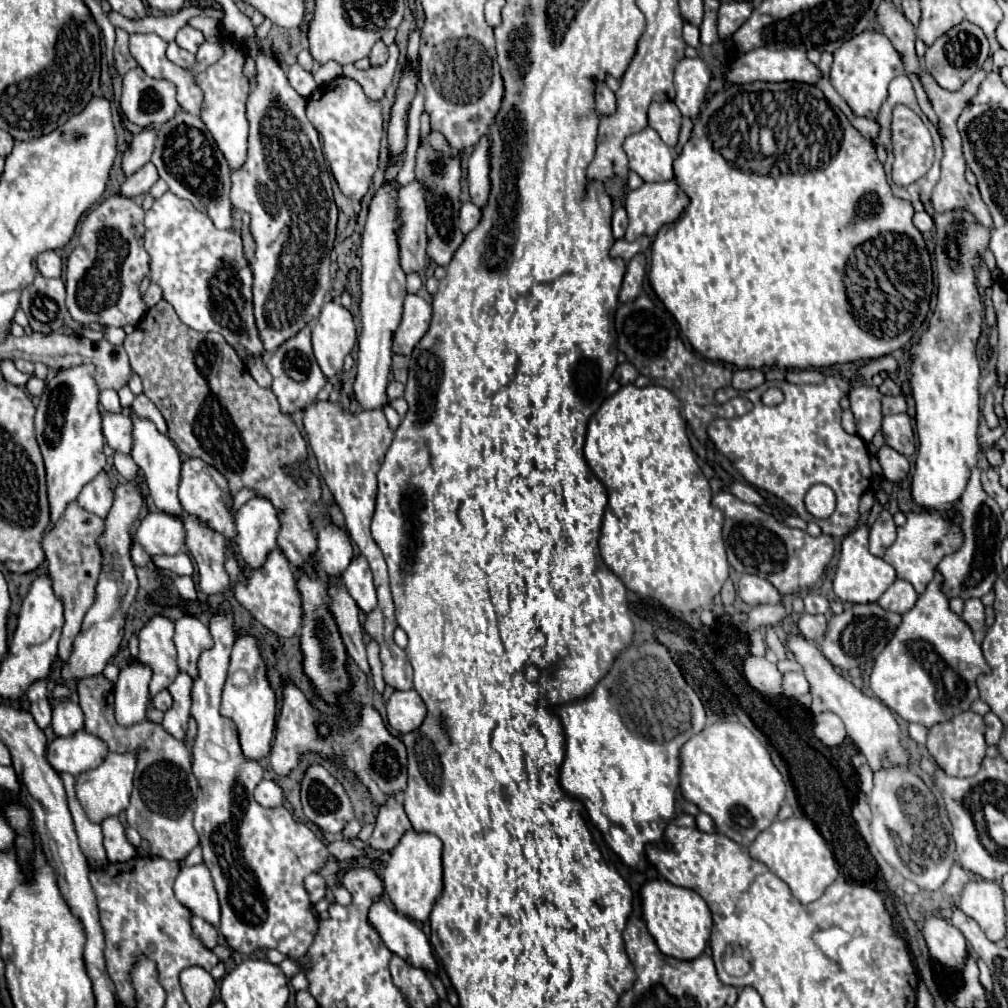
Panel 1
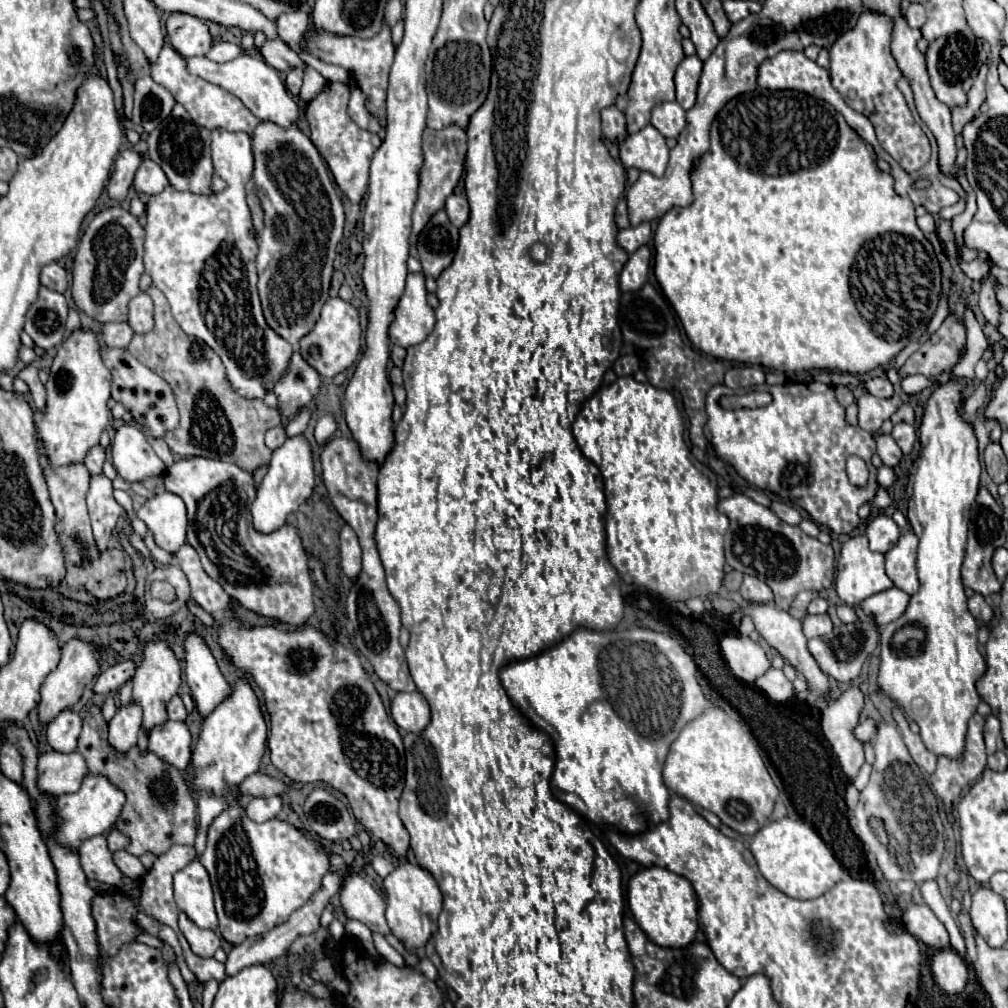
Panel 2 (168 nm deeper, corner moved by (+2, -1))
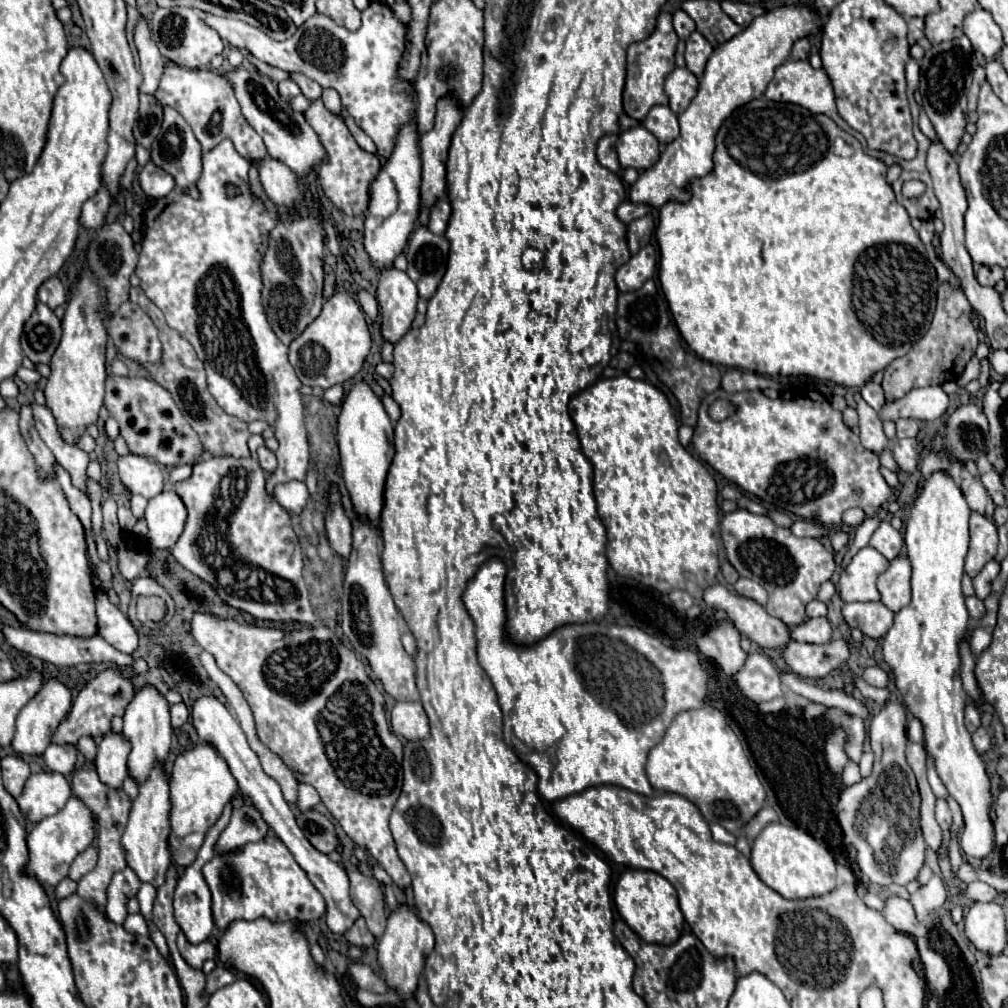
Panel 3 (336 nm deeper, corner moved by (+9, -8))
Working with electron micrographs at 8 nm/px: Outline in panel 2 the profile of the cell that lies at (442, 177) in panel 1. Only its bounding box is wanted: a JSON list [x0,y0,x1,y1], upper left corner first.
[416,211,458,277]

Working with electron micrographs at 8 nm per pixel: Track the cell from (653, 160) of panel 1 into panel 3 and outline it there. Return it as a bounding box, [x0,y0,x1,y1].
[617,124,659,170]

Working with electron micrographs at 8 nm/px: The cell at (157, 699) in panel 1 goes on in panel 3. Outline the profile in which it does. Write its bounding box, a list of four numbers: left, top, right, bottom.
[171,704,189,728]

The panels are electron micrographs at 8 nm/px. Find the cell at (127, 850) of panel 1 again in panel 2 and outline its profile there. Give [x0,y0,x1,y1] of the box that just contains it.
[112,849,146,879]

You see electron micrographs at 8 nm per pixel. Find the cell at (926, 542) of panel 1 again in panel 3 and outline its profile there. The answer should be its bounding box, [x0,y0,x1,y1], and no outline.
[877,556,911,612]

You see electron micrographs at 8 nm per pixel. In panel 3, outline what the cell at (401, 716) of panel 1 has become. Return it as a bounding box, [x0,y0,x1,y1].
[391,702,429,740]

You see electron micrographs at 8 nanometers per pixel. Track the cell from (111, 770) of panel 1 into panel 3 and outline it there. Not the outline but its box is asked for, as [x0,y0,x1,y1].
[27,796,95,886]

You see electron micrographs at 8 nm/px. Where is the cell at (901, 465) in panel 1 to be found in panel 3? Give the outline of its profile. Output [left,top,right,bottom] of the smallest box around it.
[855,394,889,454]

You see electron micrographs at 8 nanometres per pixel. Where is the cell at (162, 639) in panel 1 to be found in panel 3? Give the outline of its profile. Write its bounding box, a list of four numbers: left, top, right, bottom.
[123,684,173,782]

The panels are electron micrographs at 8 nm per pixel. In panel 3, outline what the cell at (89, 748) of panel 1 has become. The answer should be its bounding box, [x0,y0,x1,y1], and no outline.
[17,772,71,822]

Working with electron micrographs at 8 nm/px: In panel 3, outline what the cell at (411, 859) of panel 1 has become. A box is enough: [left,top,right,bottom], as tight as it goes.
[377,904,433,998]

